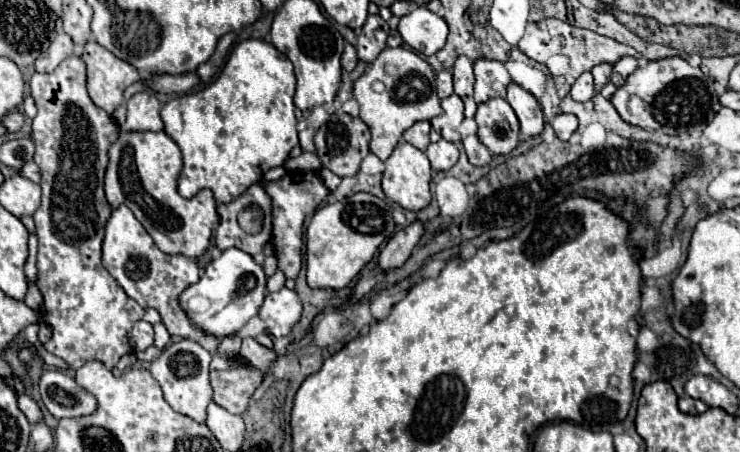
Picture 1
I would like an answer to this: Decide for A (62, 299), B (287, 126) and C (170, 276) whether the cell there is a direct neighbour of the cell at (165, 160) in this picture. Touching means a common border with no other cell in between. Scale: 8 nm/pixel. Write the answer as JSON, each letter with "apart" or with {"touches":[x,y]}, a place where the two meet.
{"A":{"touches":[105,170]},"B":{"touches":[181,169]},"C":{"touches":[149,234]}}

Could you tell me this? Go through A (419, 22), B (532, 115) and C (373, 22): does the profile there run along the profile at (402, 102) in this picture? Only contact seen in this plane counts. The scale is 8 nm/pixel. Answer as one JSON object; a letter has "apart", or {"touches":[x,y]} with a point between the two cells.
{"A":{"touches":[415,51]},"B":"apart","C":{"touches":[378,54]}}

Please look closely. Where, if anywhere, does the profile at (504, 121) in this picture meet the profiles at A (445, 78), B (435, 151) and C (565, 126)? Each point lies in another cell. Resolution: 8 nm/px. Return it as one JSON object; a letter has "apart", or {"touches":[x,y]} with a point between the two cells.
{"A":"apart","B":"apart","C":"apart"}

